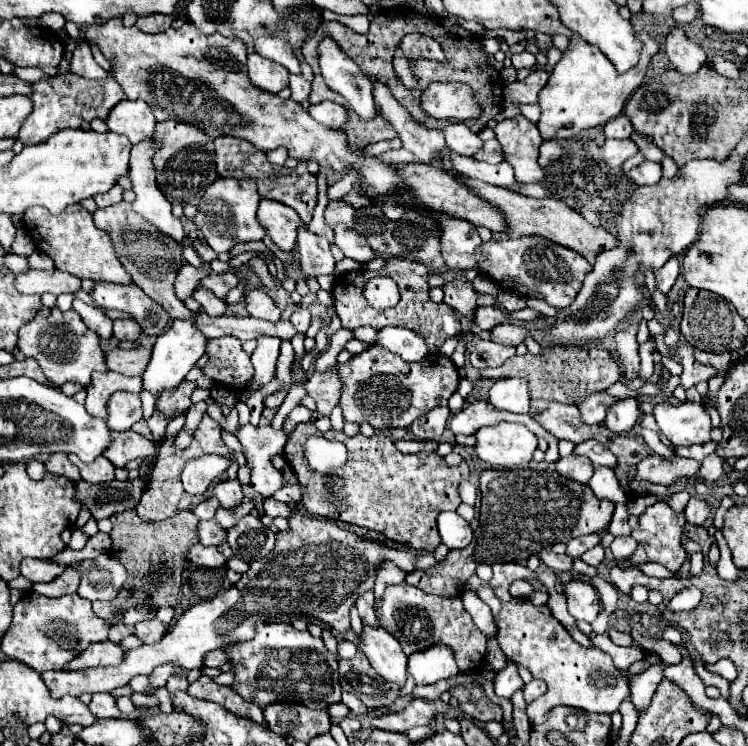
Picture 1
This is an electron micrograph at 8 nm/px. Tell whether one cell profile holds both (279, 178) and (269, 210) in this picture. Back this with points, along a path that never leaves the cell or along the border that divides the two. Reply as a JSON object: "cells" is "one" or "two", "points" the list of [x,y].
{"cells":"two","points":[[261,198],[268,198],[272,201],[279,201],[284,203],[284,205],[288,205],[288,207],[291,207],[298,213],[304,224]]}

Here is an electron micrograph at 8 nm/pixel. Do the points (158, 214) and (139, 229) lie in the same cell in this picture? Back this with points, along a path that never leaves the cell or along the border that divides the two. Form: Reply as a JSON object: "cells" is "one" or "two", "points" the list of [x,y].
{"cells":"two","points":[[132,204],[133,210],[144,217],[145,220],[153,223],[157,230],[183,244]]}

